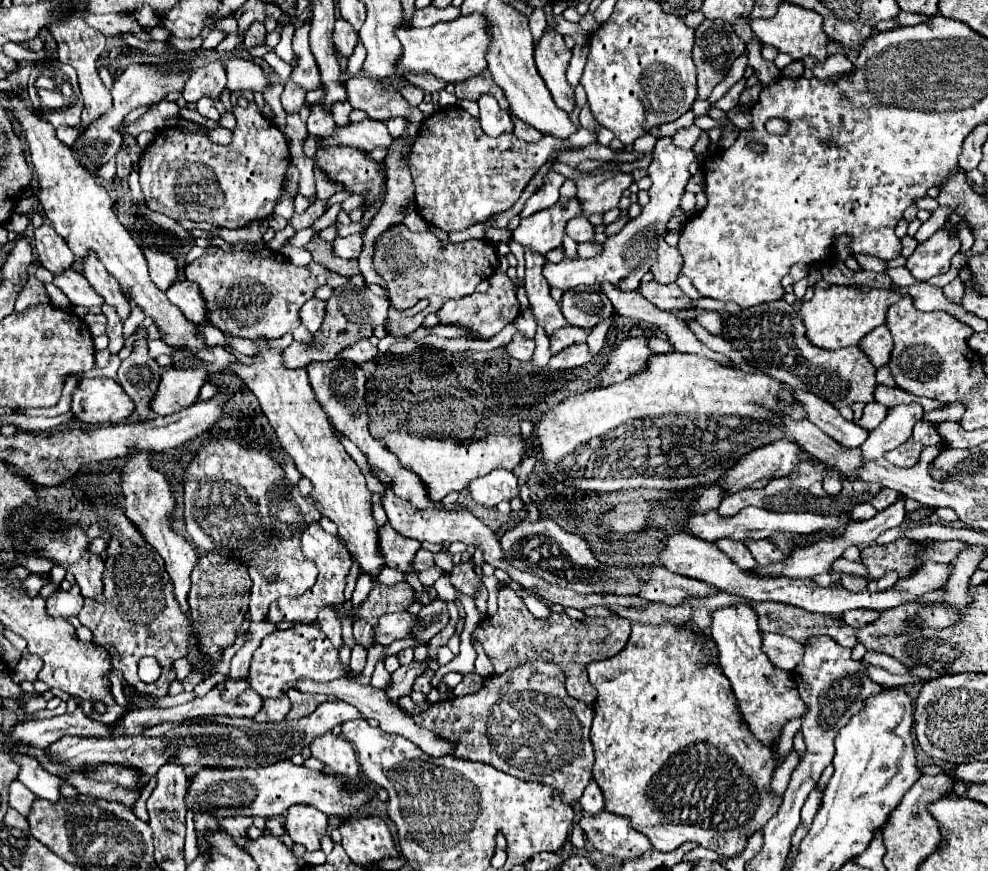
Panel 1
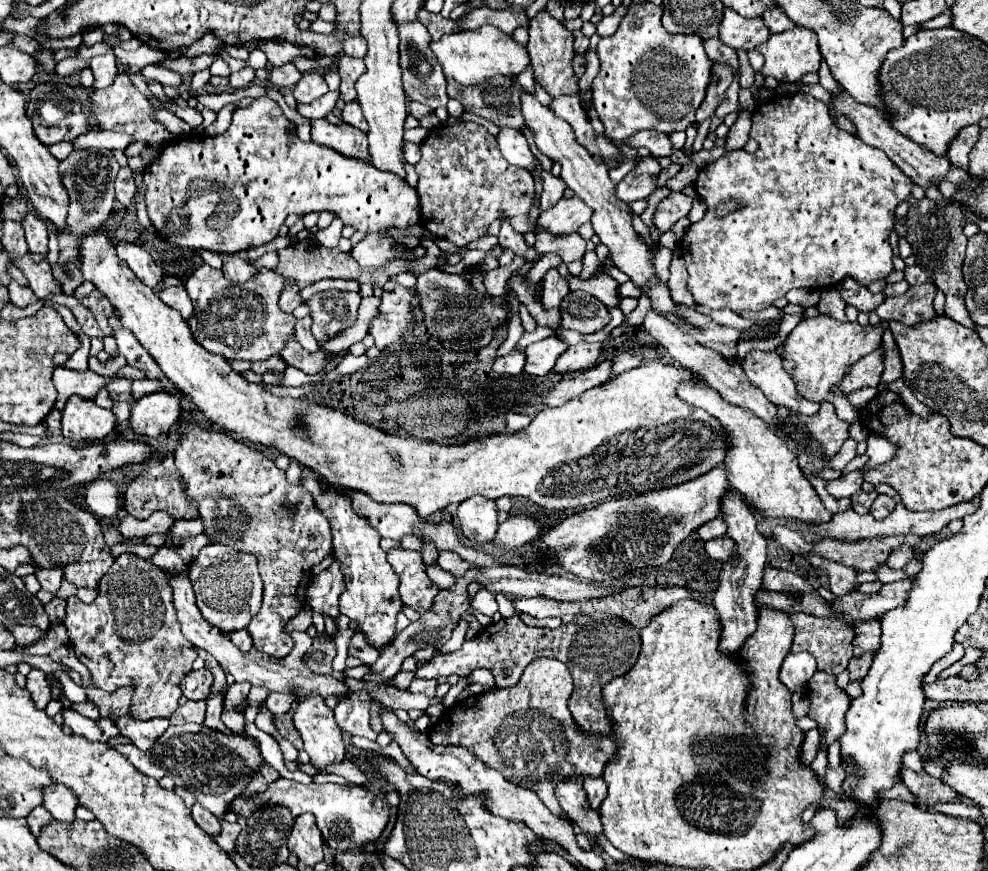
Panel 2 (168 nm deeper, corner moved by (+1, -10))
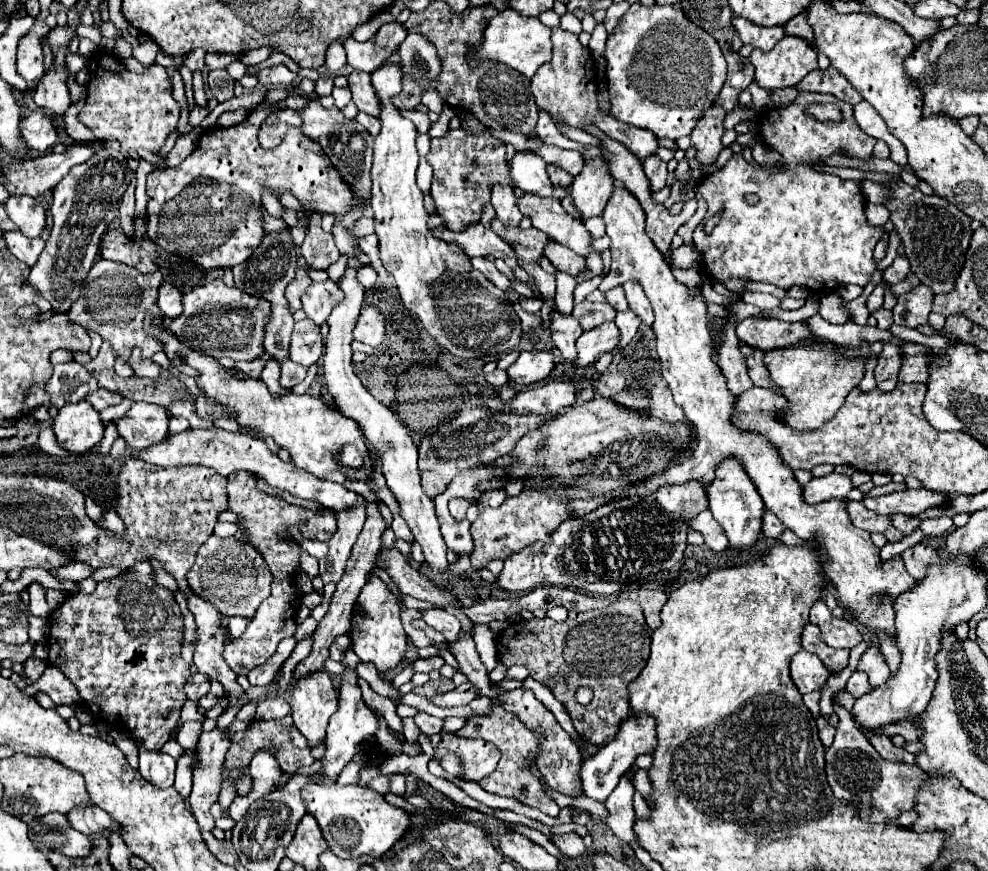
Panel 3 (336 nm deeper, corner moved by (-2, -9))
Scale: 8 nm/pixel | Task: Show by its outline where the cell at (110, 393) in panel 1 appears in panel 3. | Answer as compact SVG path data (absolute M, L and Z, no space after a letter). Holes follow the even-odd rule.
M88 401L66 403L54 419L54 433L66 451L80 455L102 441L104 423Z

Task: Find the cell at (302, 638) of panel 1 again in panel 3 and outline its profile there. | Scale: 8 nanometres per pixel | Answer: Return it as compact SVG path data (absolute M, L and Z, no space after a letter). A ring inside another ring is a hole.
M464 683L464 685L456 687L454 691L450 691L446 695L434 695L428 701L438 707L456 707L456 705L468 705L474 697L478 697L476 689L470 683Z

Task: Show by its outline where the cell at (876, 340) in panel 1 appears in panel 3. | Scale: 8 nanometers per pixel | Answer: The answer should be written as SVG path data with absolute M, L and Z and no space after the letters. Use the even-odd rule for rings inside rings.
M904 343L904 363L900 367L900 383L926 383L928 379L928 355L926 347L918 343Z

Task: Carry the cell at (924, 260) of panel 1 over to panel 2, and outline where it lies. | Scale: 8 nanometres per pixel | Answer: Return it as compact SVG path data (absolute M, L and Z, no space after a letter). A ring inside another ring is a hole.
M907 266L903 270L903 274L905 274L905 280L909 282L909 286L919 286L919 284L929 282L929 274L921 266Z

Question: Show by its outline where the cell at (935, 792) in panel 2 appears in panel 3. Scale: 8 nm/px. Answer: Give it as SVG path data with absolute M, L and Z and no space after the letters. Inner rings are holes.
M872 735L870 737L870 743L874 745L874 749L888 761L894 761L894 763L908 763L908 765L916 765L916 755L908 753L906 749L900 749L896 747L890 739L886 737L878 737L878 735Z

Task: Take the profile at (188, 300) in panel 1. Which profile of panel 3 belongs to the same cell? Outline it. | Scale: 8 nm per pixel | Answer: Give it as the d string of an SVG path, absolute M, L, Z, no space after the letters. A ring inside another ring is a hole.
M170 283L160 285L160 295L158 295L158 307L168 319L176 319L180 311L184 309L182 305L182 291Z

